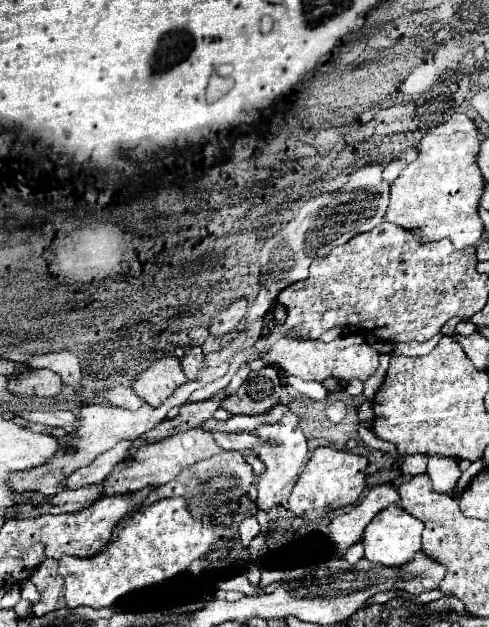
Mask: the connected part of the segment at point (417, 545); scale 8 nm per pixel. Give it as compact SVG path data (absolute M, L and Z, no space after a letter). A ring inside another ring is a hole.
M397 503L391 507L385 507L365 527L365 533L361 539L363 549L365 549L363 557L371 563L379 563L385 567L401 567L409 563L415 557L415 553L421 549L421 531L423 531L423 523L411 517L409 513L405 513Z

